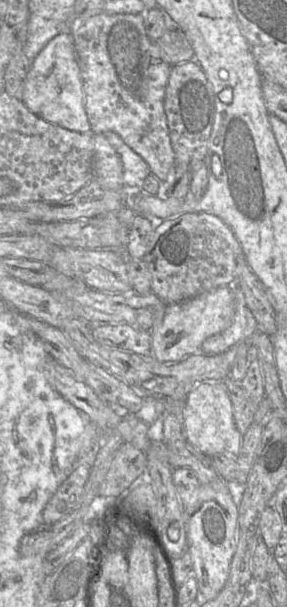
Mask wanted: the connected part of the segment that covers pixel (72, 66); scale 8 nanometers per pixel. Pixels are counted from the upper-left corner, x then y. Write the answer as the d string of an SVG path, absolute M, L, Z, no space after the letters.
M70 32L52 38L35 57L25 80L22 101L33 113L53 124L76 132L91 132L81 70Z

